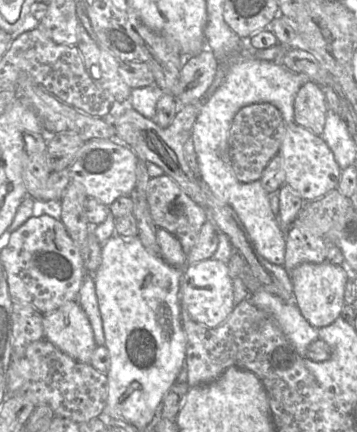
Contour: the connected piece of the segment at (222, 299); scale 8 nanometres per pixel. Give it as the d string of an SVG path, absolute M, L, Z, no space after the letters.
M213 258L198 261L196 263L187 263L186 266L182 269L182 276L180 279L179 304L180 304L180 312L181 312L181 321L182 321L182 312L185 311L193 321L195 321L199 324L205 325L207 327L217 327L220 324L222 324L235 308L233 281L232 281L231 277L229 276L227 264L223 263L222 261L213 259Z

